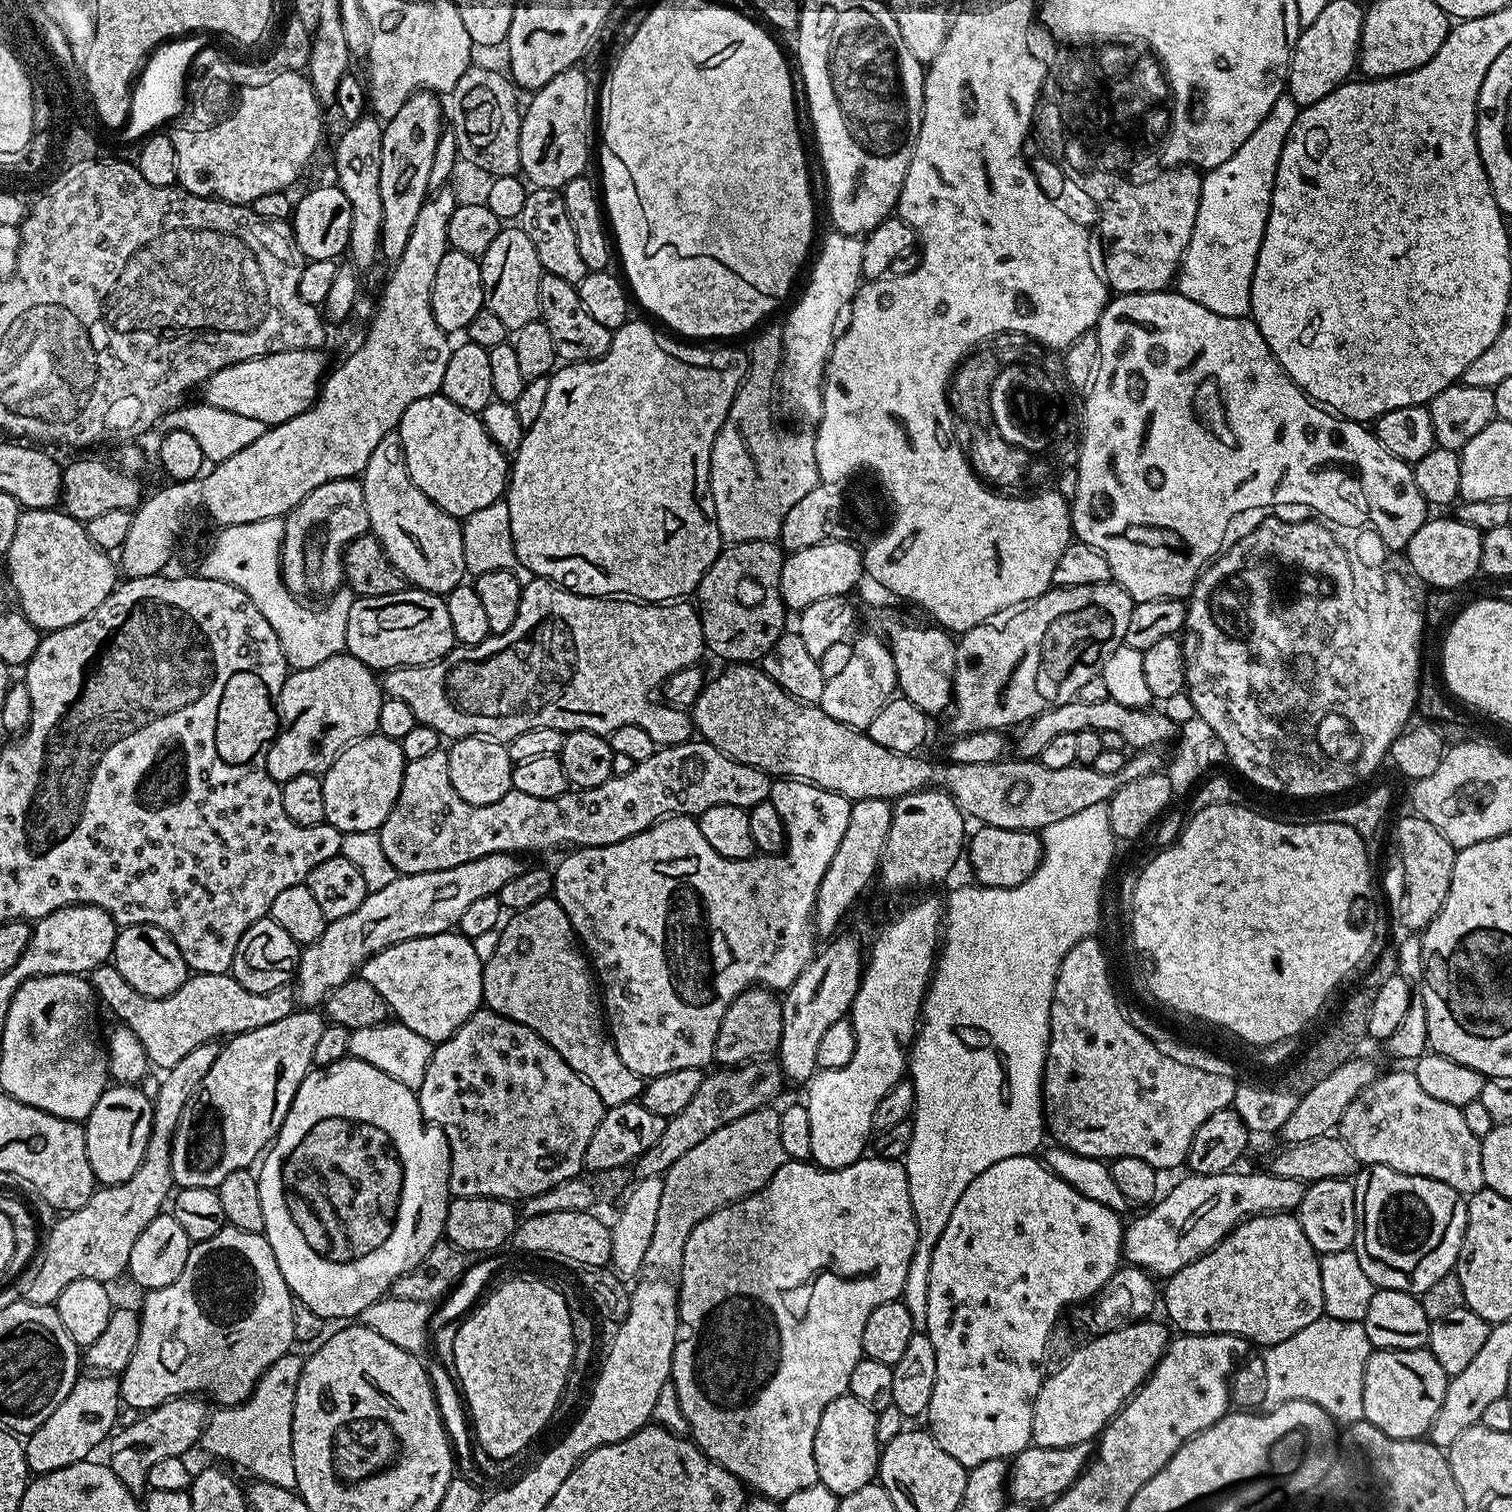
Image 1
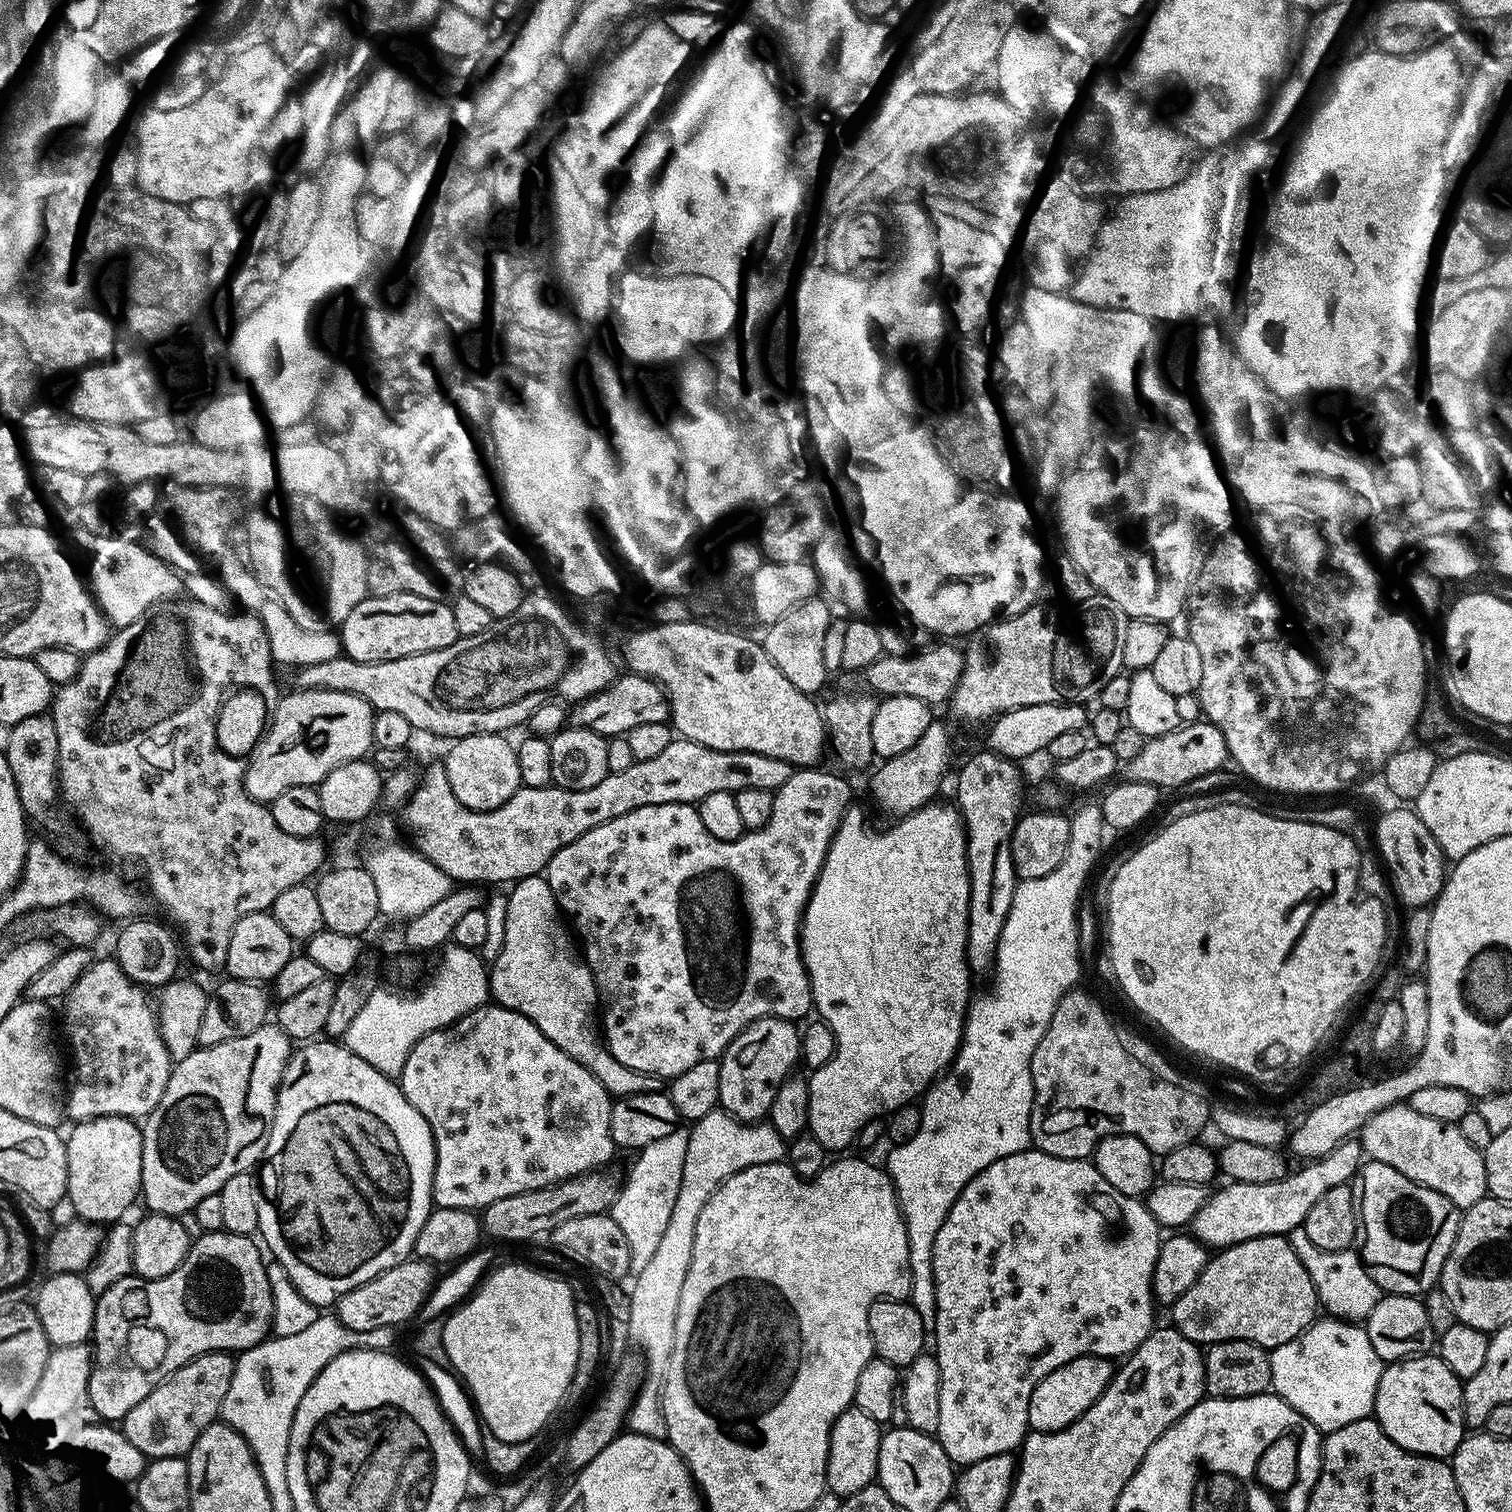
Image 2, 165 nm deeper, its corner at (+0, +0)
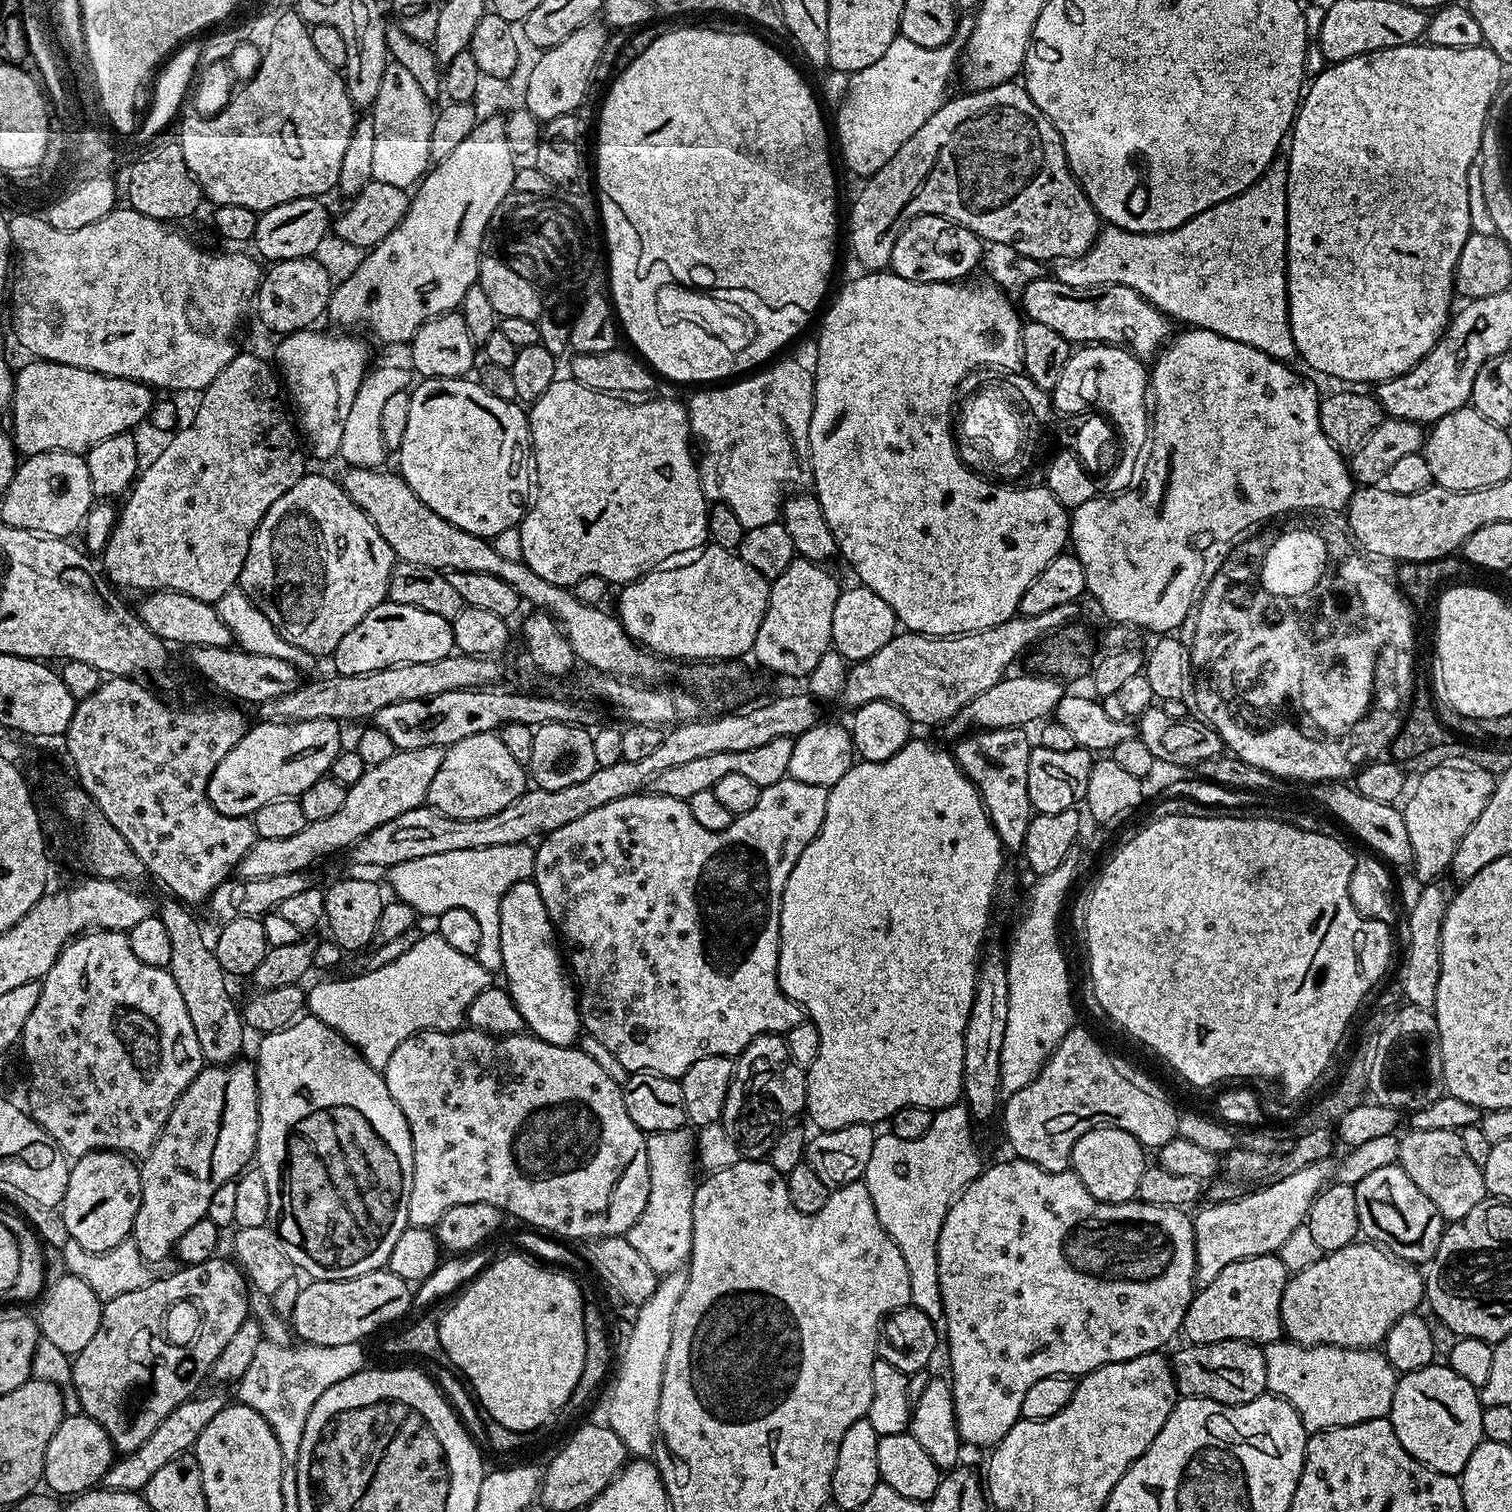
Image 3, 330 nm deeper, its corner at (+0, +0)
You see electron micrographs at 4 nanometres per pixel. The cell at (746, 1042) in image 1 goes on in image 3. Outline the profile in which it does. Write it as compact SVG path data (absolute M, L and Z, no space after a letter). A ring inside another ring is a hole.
M767 1032L740 1055L735 1057L730 1090L726 1094L726 1106L722 1123L726 1134L734 1138L744 1158L764 1158L772 1151L780 1131L805 1111L808 1103L808 1077L790 1058L788 1041L783 1035Z

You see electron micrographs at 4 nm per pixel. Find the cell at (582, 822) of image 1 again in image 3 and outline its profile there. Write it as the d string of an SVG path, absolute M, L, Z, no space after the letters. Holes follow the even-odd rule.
M774 738L774 742L766 742L766 746L758 746L758 750L738 750L734 754L709 754L686 762L683 766L670 766L670 770L662 770L650 785L651 791L657 796L669 796L685 802L701 790L712 790L714 782L719 782L726 774L743 774L758 782L760 788L774 786L774 782L788 776L790 757L794 751L793 738Z

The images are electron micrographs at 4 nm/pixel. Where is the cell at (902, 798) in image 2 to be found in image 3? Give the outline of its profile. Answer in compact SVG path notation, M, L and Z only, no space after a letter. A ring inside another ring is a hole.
M1047 674L1040 676L1012 676L1005 675L990 690L978 694L951 720L947 721L946 729L952 738L959 738L969 730L983 730L986 728L1024 728L1028 724L1035 725L1055 713L1058 702L1066 694L1066 688L1057 677ZM1064 687L1064 688L1063 688ZM1044 716L1044 717L1043 717ZM1036 720L1036 721L1035 721Z

